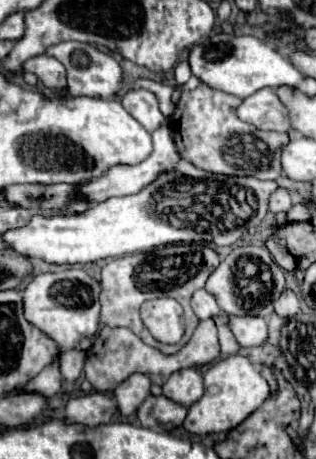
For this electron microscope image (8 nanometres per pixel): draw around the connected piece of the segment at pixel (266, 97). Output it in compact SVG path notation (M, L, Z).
M261 89L247 97L237 107L237 115L261 131L291 131L289 111L273 89Z

